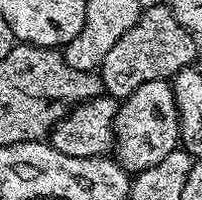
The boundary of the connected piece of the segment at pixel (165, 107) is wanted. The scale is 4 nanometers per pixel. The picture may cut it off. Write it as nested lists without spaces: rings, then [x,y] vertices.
[[[156,79],[147,81],[147,85],[139,85],[139,89],[135,89],[133,95],[128,95],[117,108],[111,139],[115,144],[117,162],[130,173],[146,171],[151,169],[151,165],[159,165],[159,161],[163,161],[163,157],[167,157],[167,153],[178,150],[180,137],[181,118],[177,116],[177,102],[170,80]]]

